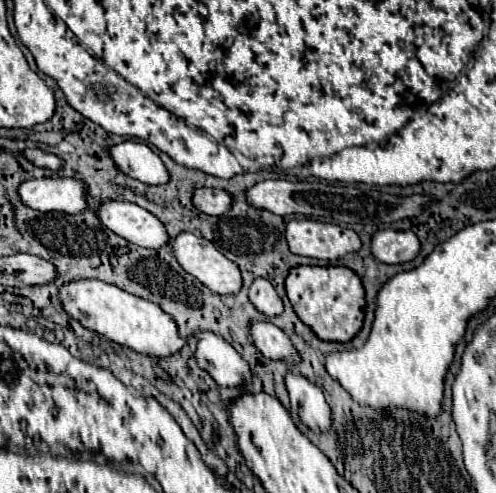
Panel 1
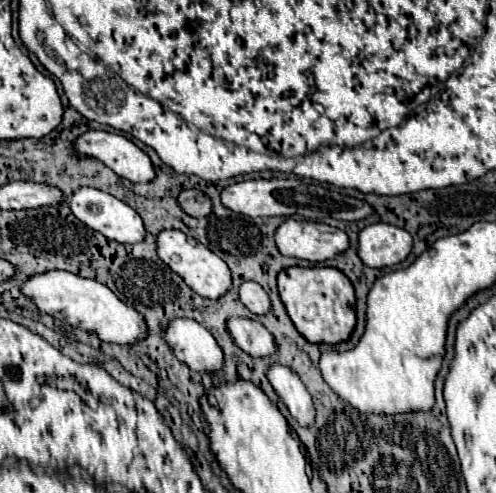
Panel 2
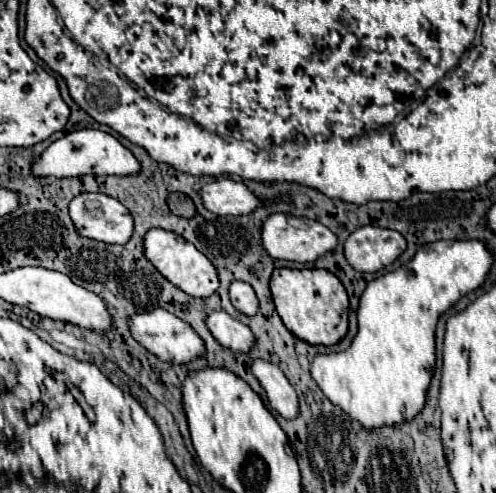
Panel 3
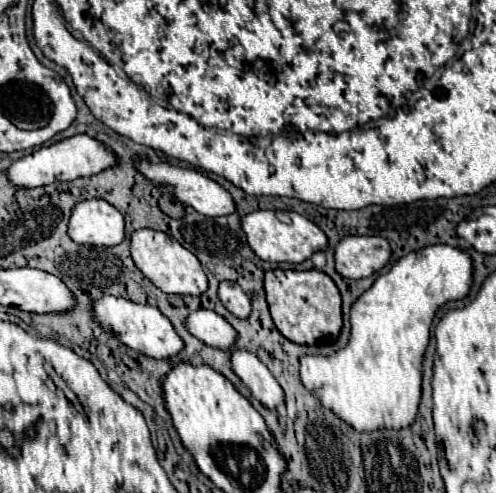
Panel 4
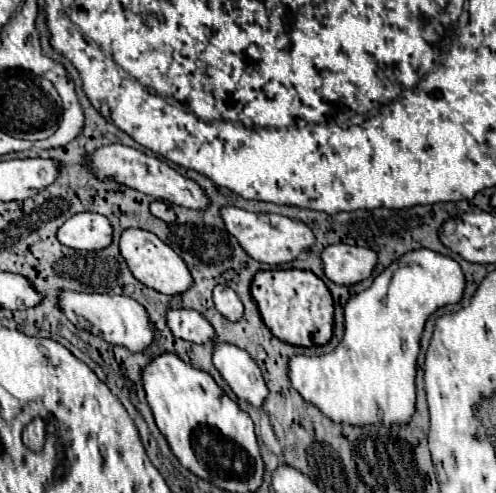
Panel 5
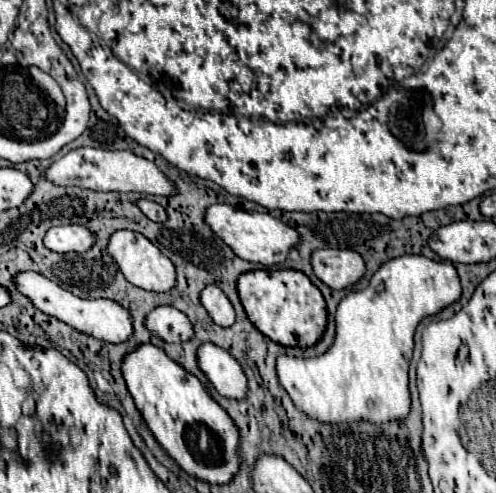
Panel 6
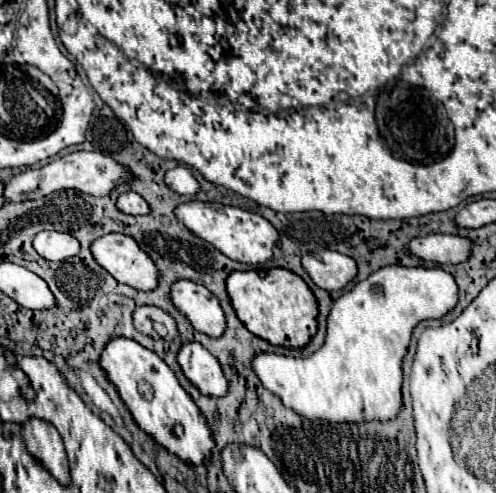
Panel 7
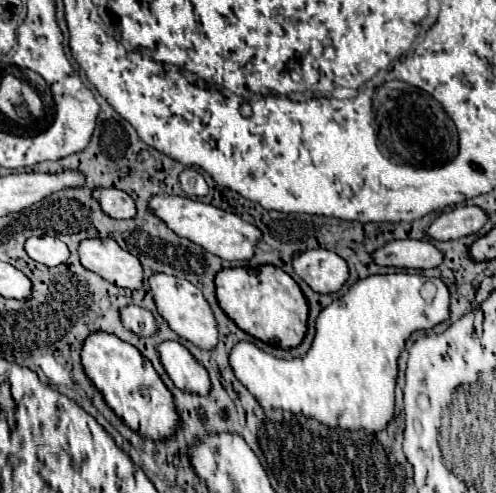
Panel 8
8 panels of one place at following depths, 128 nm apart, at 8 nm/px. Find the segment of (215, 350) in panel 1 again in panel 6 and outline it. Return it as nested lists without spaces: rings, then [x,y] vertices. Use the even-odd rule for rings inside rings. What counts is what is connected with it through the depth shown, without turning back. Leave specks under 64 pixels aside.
[[[18,272],[16,276],[12,276],[12,282],[18,288],[18,292],[34,304],[34,308],[62,320],[64,324],[76,328],[78,332],[84,332],[104,342],[124,342],[132,334],[132,322],[128,318],[128,310],[112,300],[80,300],[78,296],[62,290],[60,286],[40,276],[38,272]]]

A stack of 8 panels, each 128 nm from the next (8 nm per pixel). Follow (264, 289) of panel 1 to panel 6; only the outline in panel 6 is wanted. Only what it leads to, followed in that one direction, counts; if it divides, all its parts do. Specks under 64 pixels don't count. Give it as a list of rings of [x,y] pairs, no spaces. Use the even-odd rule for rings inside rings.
[[[206,286],[200,292],[200,302],[202,302],[204,310],[208,312],[208,316],[212,318],[214,324],[220,324],[224,328],[234,324],[234,316],[236,316],[234,308],[218,286]]]

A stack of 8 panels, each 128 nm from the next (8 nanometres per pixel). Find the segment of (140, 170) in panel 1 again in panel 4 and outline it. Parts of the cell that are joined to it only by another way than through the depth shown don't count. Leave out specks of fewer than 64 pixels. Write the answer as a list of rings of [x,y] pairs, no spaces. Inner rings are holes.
[[[80,134],[80,136],[72,136],[68,140],[62,140],[58,144],[42,146],[34,152],[14,160],[10,164],[6,176],[8,176],[10,184],[16,188],[40,188],[40,186],[54,184],[60,180],[76,180],[80,176],[92,176],[114,164],[116,164],[114,154],[108,148],[104,148],[102,142],[98,142],[86,134]]]

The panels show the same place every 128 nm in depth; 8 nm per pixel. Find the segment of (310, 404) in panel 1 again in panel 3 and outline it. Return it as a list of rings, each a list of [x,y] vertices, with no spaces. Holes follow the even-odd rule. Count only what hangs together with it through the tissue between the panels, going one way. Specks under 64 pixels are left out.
[[[266,360],[252,362],[252,374],[268,394],[270,406],[284,418],[294,418],[298,414],[298,398],[282,370]]]

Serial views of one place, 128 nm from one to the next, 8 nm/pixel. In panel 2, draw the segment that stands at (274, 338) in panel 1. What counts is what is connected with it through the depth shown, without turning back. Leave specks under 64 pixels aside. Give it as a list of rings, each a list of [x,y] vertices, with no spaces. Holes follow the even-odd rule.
[[[228,318],[226,330],[230,332],[234,344],[250,356],[270,356],[276,348],[272,334],[254,320],[248,318]]]

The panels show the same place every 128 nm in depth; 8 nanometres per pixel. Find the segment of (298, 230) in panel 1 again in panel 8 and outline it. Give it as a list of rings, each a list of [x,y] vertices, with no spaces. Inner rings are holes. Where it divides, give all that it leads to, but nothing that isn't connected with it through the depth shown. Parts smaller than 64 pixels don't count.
[[[150,196],[148,208],[172,228],[178,236],[184,236],[192,240],[194,244],[200,244],[206,252],[212,252],[214,256],[220,256],[222,260],[250,260],[254,254],[254,246],[260,240],[260,230],[242,218],[238,218],[232,212],[224,212],[220,208],[214,208],[210,204],[182,198],[182,196]]]

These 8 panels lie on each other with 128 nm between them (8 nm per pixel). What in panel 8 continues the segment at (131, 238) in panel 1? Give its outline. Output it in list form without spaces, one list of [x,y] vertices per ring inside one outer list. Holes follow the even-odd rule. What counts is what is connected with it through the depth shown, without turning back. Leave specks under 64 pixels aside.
[[[32,236],[32,238],[26,240],[24,248],[26,248],[26,254],[34,262],[40,262],[40,264],[44,264],[48,268],[62,264],[70,256],[66,244],[60,242],[58,238],[52,238],[52,236],[42,236],[42,238]]]

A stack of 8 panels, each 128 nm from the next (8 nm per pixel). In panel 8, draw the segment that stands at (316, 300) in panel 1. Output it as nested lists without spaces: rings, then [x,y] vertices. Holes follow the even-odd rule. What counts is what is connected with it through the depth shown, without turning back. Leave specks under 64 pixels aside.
[[[276,266],[256,268],[226,268],[216,274],[216,300],[226,316],[250,336],[276,346],[296,348],[306,334],[308,304],[298,284]]]

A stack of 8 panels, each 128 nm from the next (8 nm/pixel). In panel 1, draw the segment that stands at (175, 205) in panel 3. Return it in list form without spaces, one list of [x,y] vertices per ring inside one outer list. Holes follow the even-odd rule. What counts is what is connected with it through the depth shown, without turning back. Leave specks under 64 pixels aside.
[[[198,188],[192,194],[192,204],[196,210],[210,214],[210,216],[220,216],[226,210],[230,210],[230,194],[224,190],[214,190],[214,188]]]

